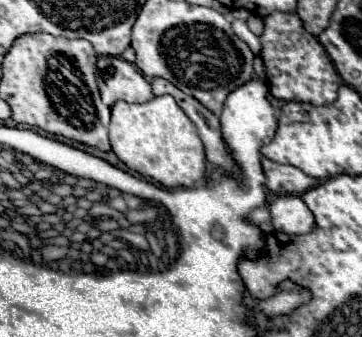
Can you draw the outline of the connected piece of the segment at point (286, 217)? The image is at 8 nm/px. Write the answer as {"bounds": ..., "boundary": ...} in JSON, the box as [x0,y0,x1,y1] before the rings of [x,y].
{"bounds":[271,195,315,235],"boundary":[[[299,195],[277,197],[271,205],[273,229],[287,235],[305,235],[315,229],[315,217]]]}

